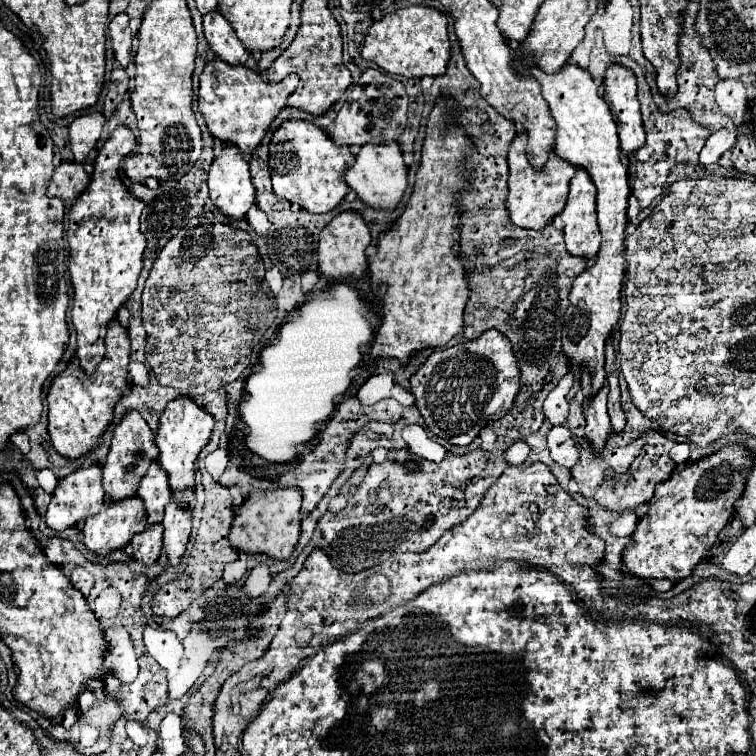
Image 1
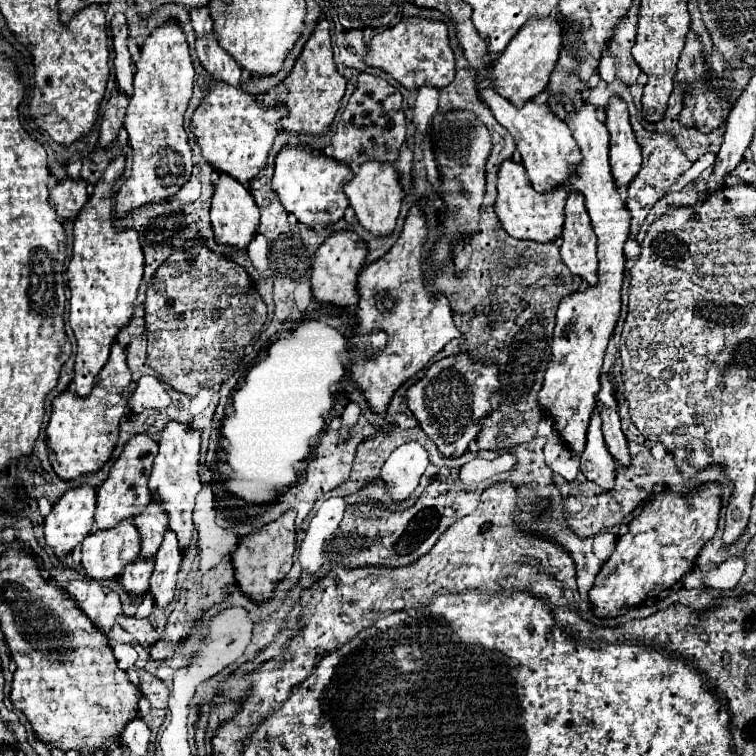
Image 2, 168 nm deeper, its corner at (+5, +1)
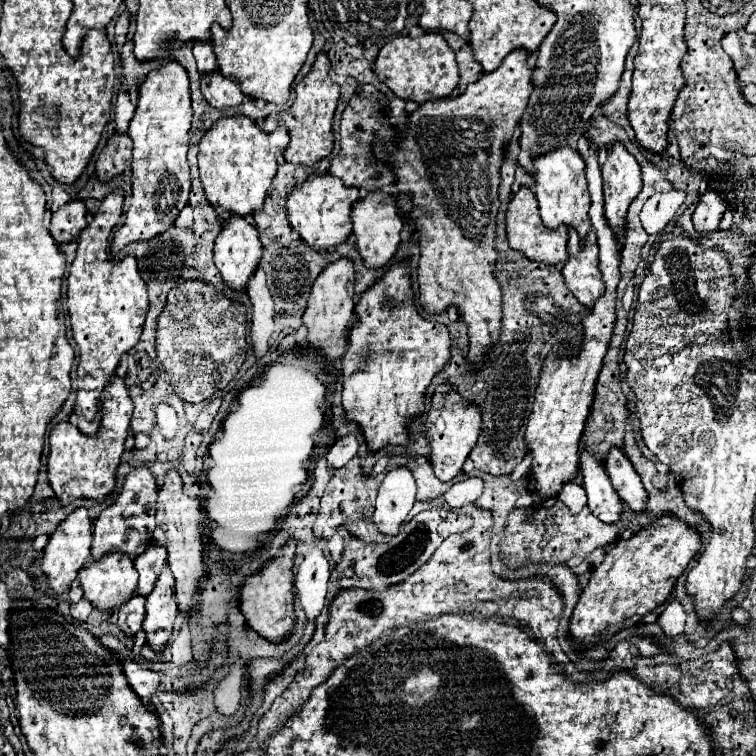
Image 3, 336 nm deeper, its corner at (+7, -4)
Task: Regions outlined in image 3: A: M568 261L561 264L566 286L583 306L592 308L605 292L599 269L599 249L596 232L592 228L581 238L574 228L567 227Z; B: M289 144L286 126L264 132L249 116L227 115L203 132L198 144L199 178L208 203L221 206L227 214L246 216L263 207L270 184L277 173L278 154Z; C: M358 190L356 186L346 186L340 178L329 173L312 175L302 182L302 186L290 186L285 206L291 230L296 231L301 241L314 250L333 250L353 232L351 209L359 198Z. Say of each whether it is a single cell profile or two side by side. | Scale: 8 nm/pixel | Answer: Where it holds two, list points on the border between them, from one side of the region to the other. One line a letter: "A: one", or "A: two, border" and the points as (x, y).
A: one
B: one
C: one

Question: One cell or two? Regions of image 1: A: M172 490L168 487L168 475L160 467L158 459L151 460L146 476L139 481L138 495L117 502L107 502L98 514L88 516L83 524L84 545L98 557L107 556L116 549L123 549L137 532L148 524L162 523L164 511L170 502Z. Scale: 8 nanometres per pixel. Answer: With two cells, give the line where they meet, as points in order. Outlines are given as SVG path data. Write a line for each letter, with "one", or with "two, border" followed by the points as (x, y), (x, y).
A: two, border (138, 494), (143, 500), (147, 514), (146, 521), (148, 523)

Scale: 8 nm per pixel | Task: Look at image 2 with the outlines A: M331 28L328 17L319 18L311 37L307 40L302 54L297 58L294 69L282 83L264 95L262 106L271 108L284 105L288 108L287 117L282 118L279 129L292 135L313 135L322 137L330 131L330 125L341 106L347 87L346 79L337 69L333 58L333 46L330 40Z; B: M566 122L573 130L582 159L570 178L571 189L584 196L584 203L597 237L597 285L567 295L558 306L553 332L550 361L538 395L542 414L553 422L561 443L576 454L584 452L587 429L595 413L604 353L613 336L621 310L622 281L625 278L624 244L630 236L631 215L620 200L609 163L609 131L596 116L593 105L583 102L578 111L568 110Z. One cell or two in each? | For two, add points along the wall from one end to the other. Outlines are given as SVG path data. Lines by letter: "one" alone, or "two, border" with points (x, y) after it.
A: one
B: one

